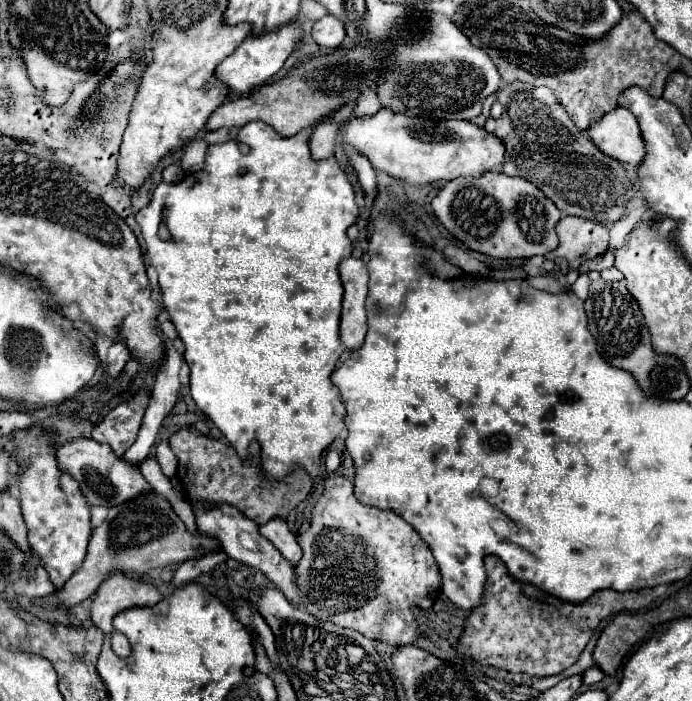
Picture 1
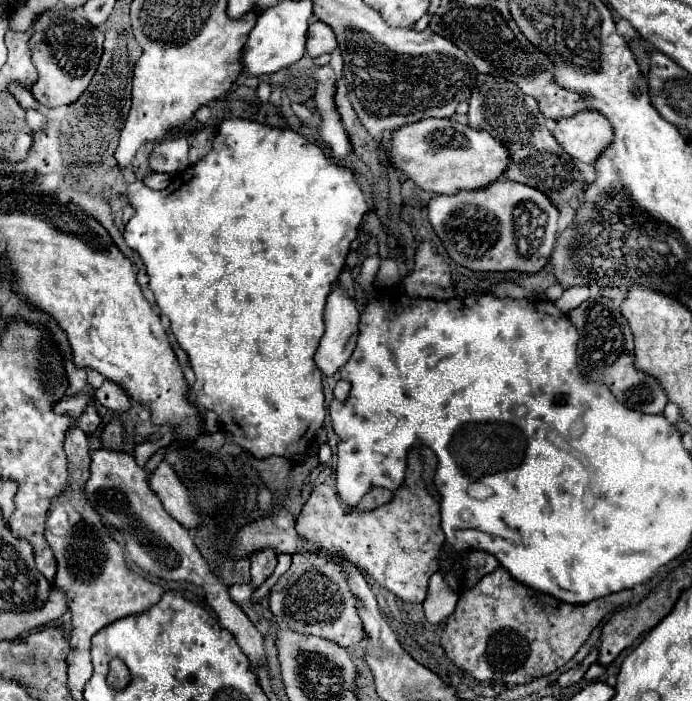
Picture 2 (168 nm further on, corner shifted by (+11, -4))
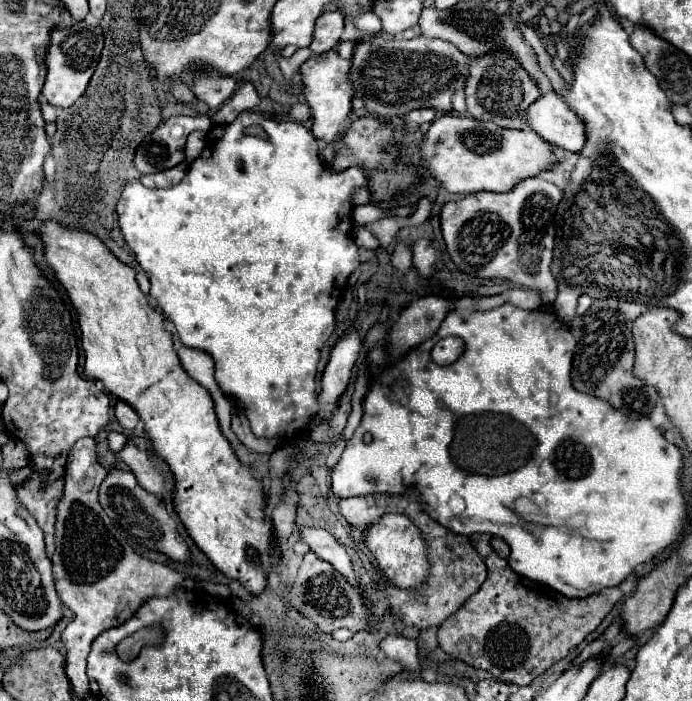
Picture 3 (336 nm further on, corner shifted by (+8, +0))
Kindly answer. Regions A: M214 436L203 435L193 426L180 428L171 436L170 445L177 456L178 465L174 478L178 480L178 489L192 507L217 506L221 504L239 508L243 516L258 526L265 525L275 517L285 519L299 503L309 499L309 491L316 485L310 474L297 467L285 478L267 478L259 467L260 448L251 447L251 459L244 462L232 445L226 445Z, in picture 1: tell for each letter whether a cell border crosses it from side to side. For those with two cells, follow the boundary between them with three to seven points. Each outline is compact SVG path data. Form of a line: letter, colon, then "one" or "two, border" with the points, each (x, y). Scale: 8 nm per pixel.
A: one

